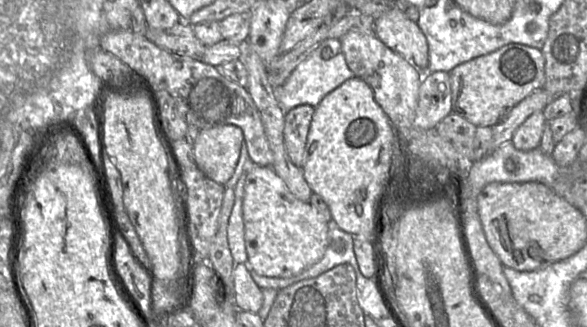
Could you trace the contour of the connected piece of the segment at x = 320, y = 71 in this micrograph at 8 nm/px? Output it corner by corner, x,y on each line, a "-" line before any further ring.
318,47
291,72
287,80
280,87
275,88
275,98
284,112
296,106
308,104
316,107
329,92
340,86
355,74
348,68
342,52
324,60

